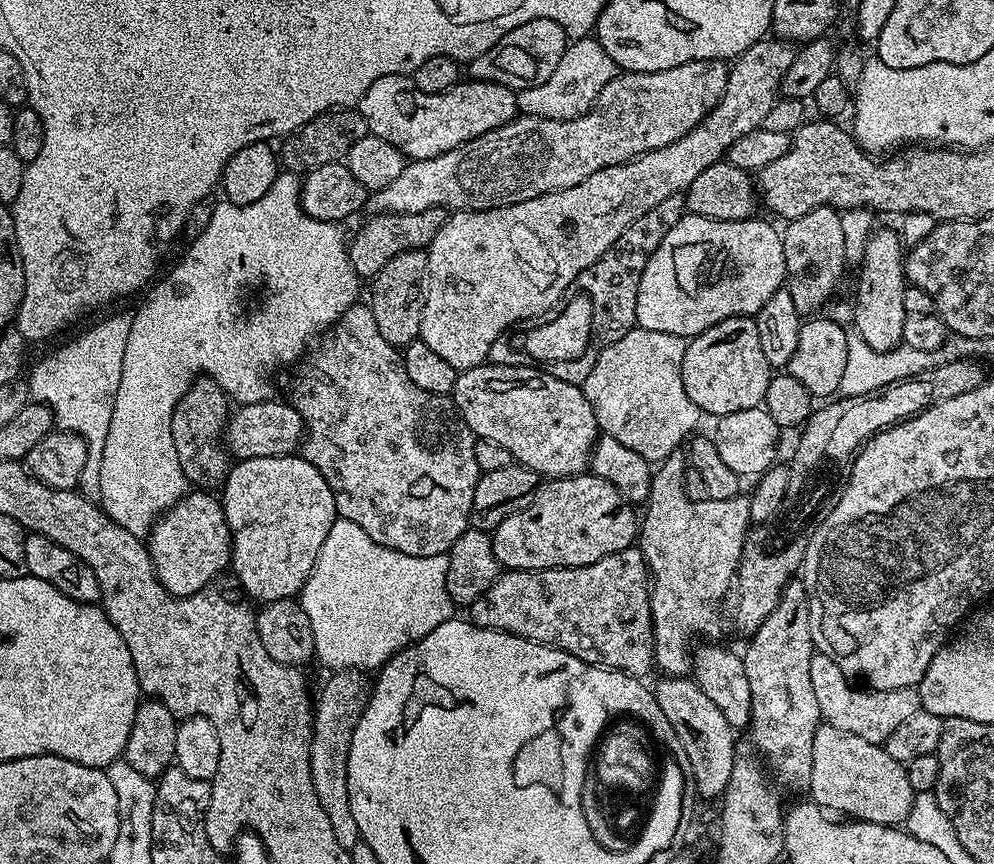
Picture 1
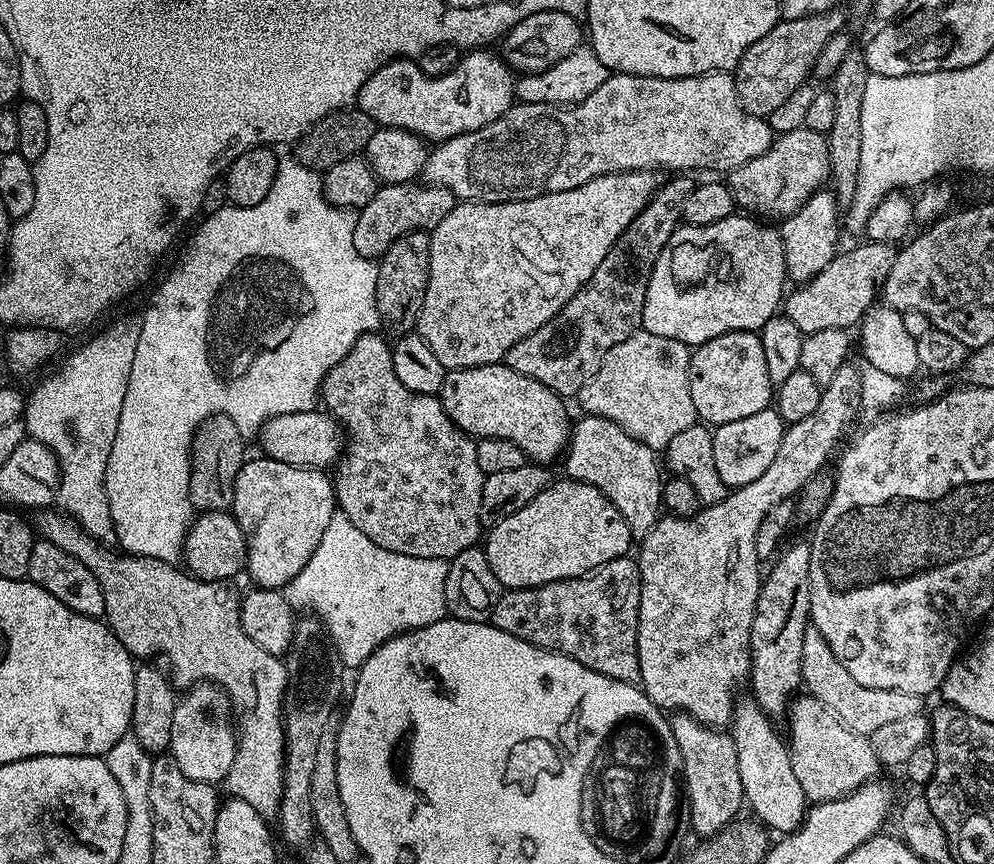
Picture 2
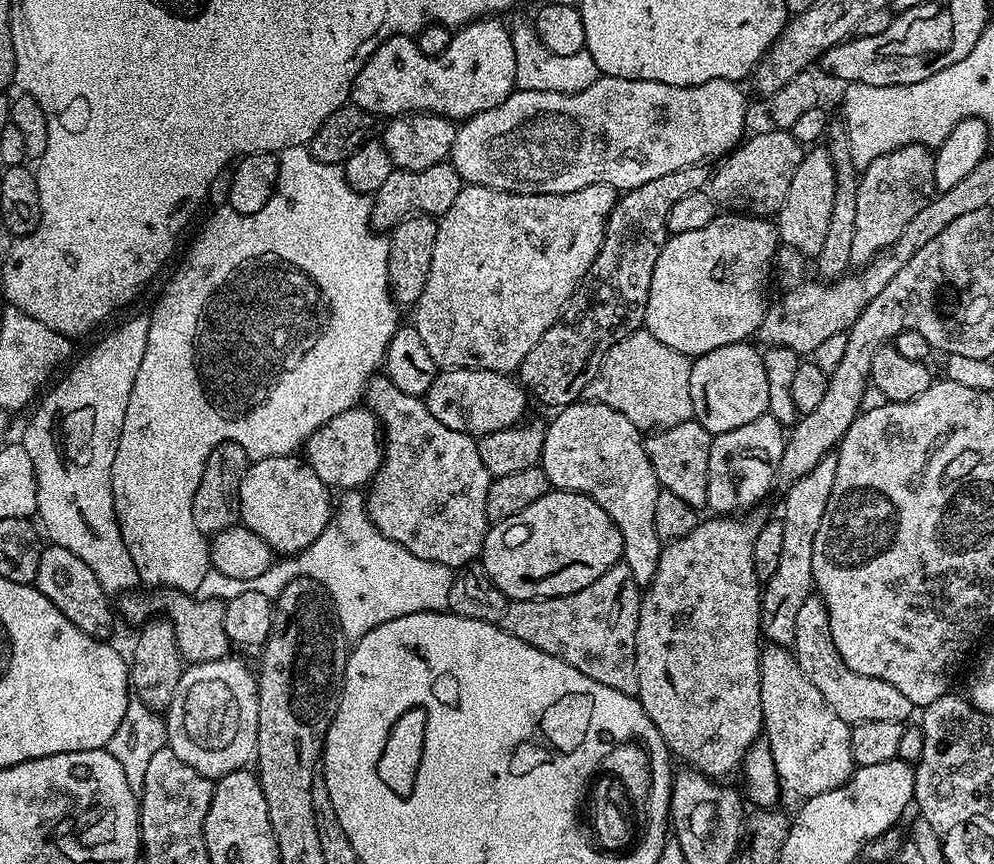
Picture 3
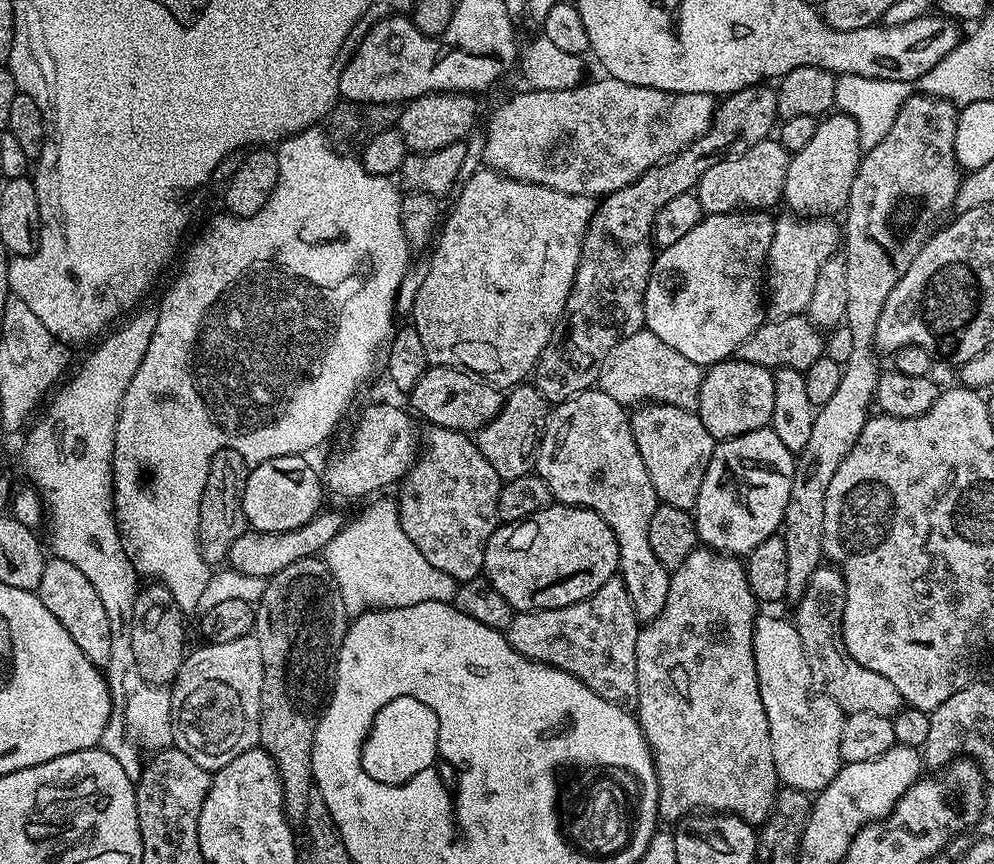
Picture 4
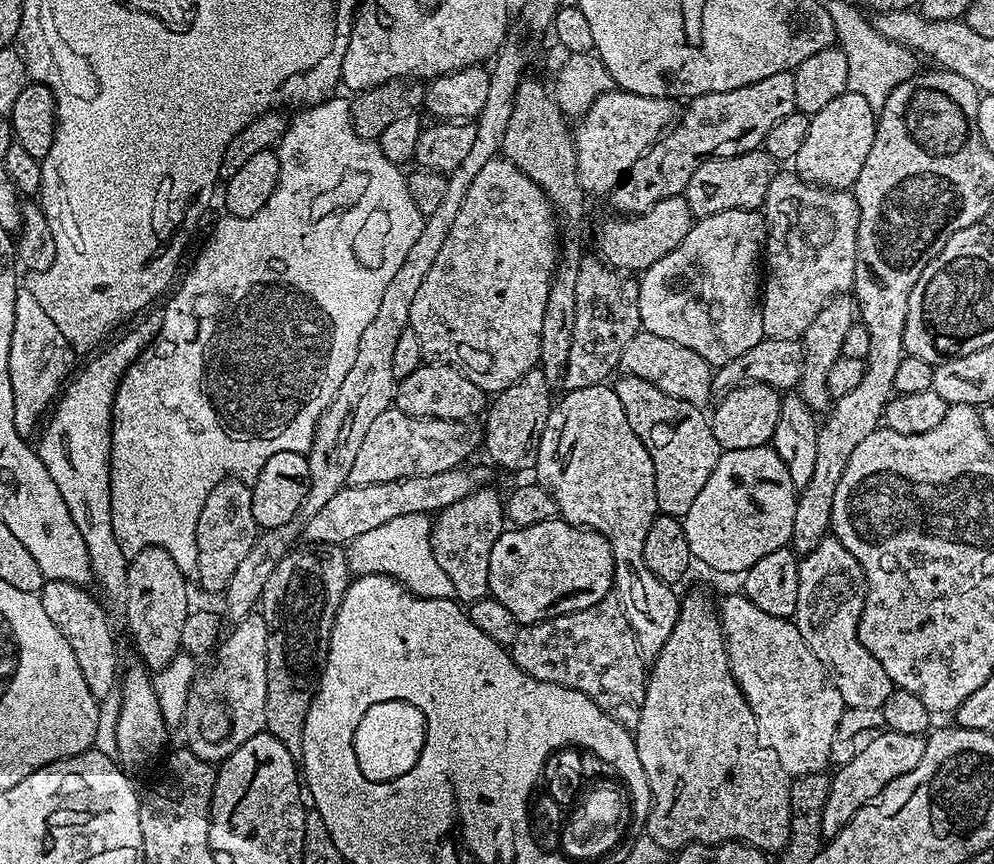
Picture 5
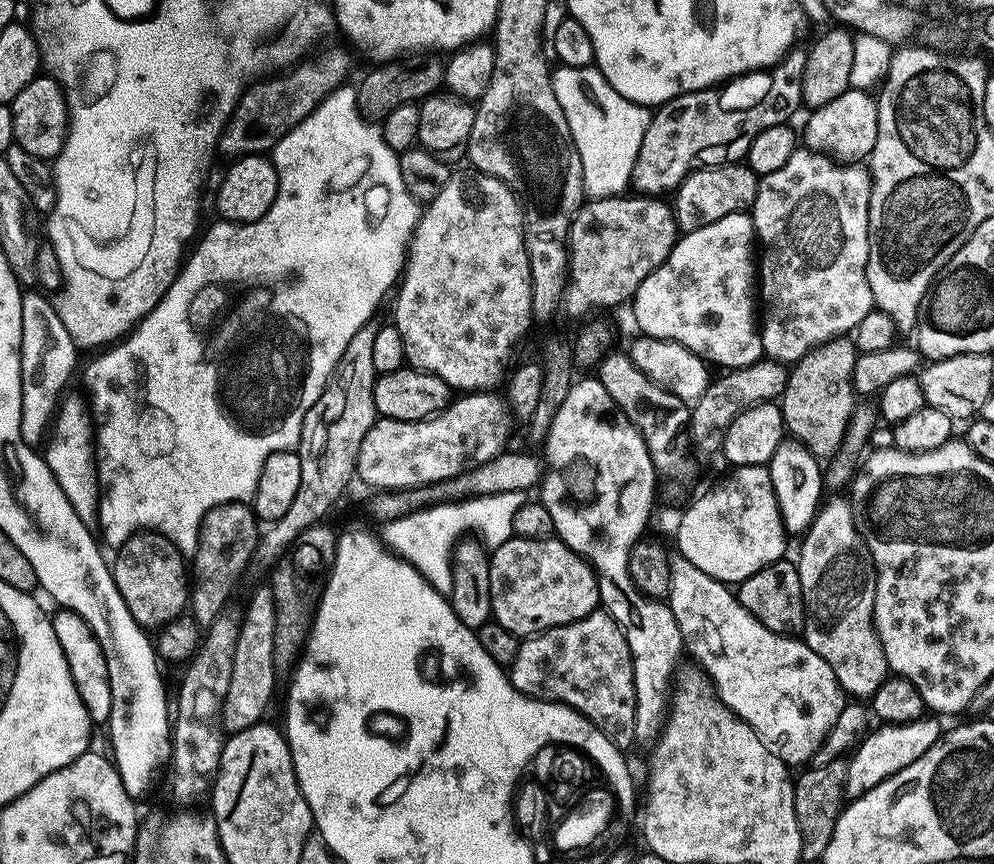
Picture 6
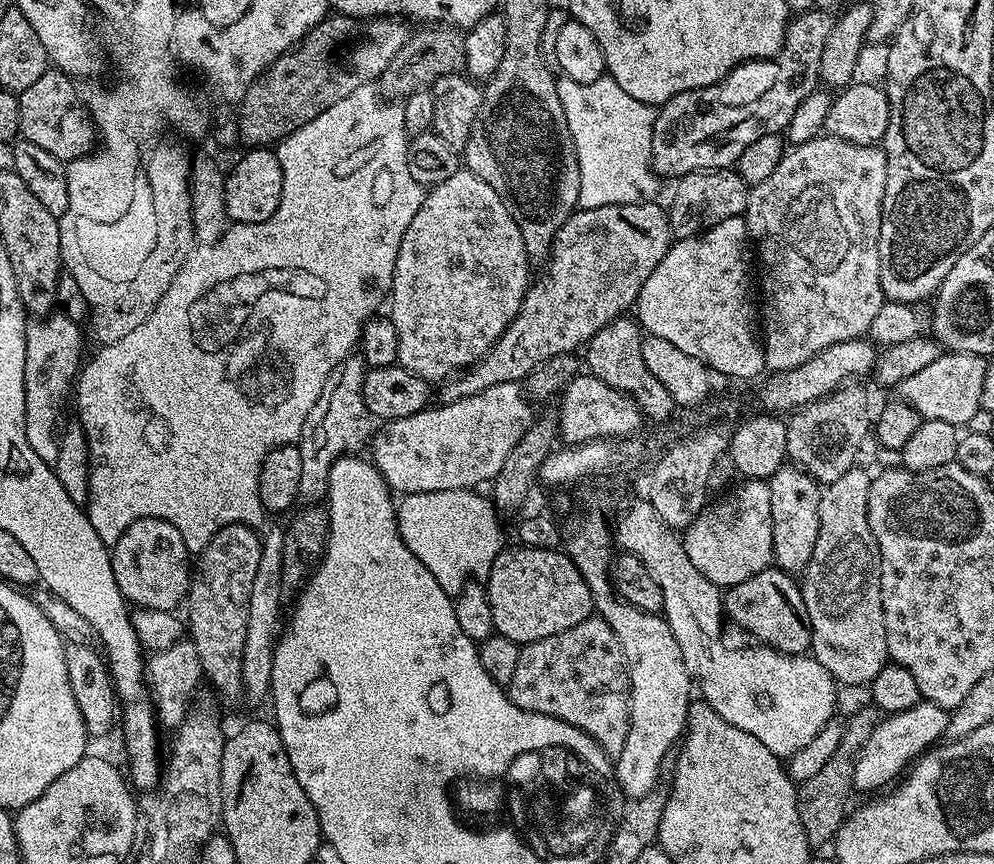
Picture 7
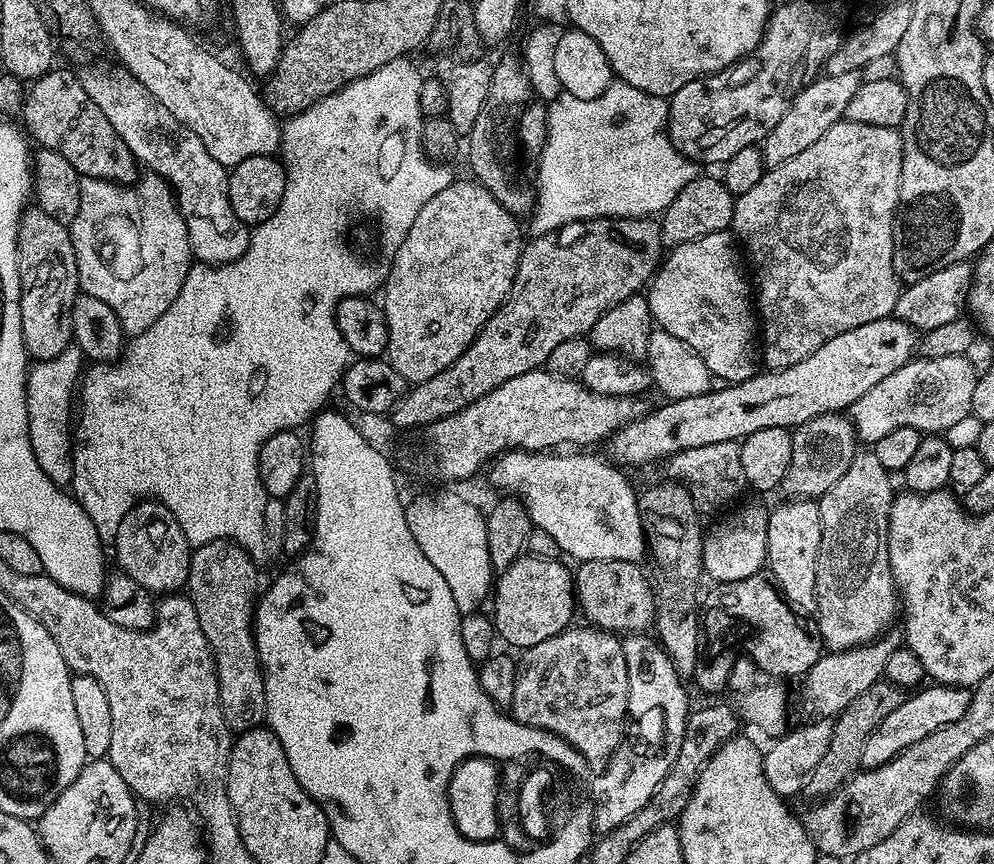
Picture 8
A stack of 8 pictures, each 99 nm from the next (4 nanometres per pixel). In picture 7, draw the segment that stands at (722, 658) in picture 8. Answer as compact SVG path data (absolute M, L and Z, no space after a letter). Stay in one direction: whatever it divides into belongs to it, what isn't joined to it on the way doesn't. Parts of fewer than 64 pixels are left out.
M775 566L766 567L754 574L754 578L746 578L746 582L738 582L727 589L722 599L727 619L745 628L752 635L749 637L759 643L788 652L791 656L799 656L811 649L812 631L806 614L806 602L802 602L799 583L789 573Z

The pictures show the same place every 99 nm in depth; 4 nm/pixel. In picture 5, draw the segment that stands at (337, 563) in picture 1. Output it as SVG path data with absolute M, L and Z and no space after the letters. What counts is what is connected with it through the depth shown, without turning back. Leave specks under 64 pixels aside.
M404 514L402 518L390 518L386 526L377 526L347 545L348 571L356 576L388 576L423 600L453 599L454 585L434 559L431 537L432 520L425 514Z

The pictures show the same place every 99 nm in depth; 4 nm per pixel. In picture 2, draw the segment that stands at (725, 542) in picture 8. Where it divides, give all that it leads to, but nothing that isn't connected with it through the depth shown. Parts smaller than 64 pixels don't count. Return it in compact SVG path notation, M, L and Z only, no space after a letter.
M770 406L750 418L738 418L738 422L726 422L719 425L712 433L714 442L714 466L718 466L718 478L729 490L742 490L750 482L763 480L766 466L774 462L778 446L784 437L785 422Z

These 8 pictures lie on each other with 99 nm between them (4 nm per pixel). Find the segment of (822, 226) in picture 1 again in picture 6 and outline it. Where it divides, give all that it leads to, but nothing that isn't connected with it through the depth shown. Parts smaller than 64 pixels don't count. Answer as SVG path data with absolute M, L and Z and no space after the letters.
M849 88L847 92L838 94L834 102L826 102L826 106L815 109L812 116L802 128L803 147L820 152L837 162L864 162L874 150L874 142L878 138L878 110L876 100L867 91Z

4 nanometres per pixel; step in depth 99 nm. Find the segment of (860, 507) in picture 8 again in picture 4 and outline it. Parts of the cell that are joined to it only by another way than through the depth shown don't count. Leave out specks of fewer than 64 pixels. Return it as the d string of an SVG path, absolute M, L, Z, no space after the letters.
M821 566L814 570L814 574L810 574L810 582L795 605L794 623L802 638L802 650L806 650L806 662L812 671L813 685L823 695L830 697L846 714L853 712L893 717L902 707L898 690L887 678L882 678L882 674L866 666L858 666L858 662L850 658L843 640L840 639L845 592L846 582L839 567Z

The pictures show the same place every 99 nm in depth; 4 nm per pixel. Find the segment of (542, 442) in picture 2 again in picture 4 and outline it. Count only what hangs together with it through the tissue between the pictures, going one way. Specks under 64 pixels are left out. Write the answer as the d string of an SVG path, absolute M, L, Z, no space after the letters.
M439 366L429 367L422 378L418 378L418 382L412 387L410 399L413 408L411 411L417 417L420 415L424 422L469 434L475 434L486 427L504 405L504 396L496 385L473 376L471 372L465 372L463 368Z

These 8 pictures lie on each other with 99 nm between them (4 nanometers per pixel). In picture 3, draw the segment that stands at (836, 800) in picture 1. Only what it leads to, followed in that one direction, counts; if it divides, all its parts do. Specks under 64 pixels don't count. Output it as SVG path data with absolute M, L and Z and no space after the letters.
M768 646L760 653L760 705L764 715L763 735L774 754L774 766L785 793L793 792L799 798L826 794L826 790L834 790L852 777L852 729L846 721L838 718L838 714L834 714L834 710L830 710L826 698L818 694L818 686L806 678L802 666L798 666L795 655L787 647Z

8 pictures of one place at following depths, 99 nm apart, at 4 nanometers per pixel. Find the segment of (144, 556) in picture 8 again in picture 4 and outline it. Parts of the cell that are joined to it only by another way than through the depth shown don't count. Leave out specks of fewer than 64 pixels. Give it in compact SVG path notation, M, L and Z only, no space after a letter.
M148 582L137 592L132 615L132 641L134 659L146 682L168 686L175 681L186 655L184 620L186 614L180 609L178 602L174 602L174 594L170 594L164 584Z

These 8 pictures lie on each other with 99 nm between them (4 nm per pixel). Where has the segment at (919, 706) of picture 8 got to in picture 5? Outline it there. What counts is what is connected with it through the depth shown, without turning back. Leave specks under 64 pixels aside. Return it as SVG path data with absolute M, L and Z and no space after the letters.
M887 730L881 732L878 738L874 738L874 742L870 742L870 746L866 746L866 750L862 750L862 754L850 758L850 762L835 769L836 776L834 772L831 777L830 794L826 798L826 810L822 810L822 834L826 838L837 836L848 825L850 818L858 814L862 806L869 804L887 784L894 782L894 778L914 770L914 766L922 762L925 754L924 736L898 734Z

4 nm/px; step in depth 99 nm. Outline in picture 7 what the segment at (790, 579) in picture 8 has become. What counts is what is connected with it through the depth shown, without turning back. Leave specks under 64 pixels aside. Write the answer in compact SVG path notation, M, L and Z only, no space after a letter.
M788 462L768 477L770 490L770 514L774 546L772 558L775 567L789 574L803 573L804 567L814 554L814 542L818 542L818 506L820 505L821 485L810 474L806 474L795 464Z

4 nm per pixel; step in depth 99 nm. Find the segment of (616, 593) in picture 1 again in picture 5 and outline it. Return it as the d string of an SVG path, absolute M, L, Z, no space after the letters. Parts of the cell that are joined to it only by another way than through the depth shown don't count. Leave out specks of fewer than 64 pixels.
M609 594L594 602L594 606L586 606L586 610L572 612L572 624L551 624L543 620L523 625L510 651L512 661L528 676L578 690L623 728L635 730L638 726L648 677L619 596Z

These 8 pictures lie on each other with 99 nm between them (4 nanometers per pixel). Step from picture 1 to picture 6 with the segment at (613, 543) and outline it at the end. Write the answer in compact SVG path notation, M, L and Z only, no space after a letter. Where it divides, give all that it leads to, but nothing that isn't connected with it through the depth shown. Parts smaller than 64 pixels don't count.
M513 536L502 546L491 549L488 565L492 620L518 638L578 622L578 618L597 611L600 604L596 571L559 538L535 540Z

